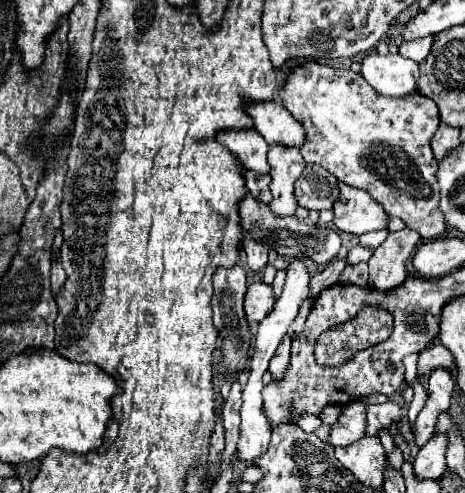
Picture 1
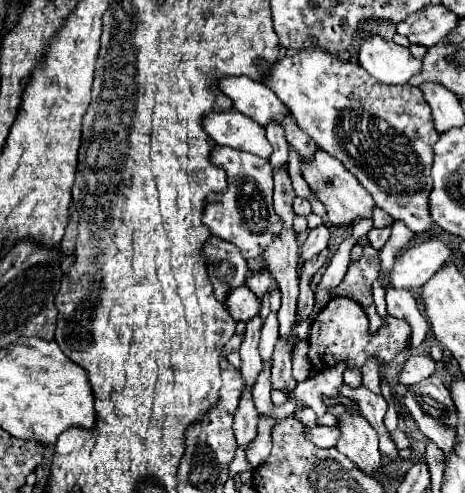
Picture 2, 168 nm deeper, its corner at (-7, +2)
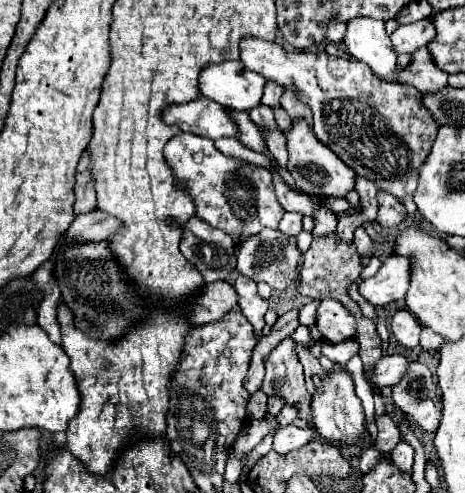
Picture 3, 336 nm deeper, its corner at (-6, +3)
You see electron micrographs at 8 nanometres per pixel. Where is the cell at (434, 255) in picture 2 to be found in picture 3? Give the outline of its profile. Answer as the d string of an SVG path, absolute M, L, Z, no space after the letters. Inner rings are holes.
M391 254L383 260L379 272L363 280L359 292L373 304L385 306L389 302L403 300L411 282L411 256Z

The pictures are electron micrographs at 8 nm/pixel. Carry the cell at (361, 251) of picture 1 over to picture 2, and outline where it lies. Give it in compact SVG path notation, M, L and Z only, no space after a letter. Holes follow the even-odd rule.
M384 227L382 229L373 228L367 236L370 245L374 247L374 249L382 249L384 247L384 243L390 239L390 227Z

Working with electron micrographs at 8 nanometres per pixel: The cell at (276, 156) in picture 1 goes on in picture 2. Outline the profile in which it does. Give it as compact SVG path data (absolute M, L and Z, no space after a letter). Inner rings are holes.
M288 115L288 119L284 119L284 133L288 143L300 153L302 159L312 159L316 145L312 143L312 139L308 139L308 135L304 135L304 131L300 131L300 127L296 125L296 121L292 119L292 115Z

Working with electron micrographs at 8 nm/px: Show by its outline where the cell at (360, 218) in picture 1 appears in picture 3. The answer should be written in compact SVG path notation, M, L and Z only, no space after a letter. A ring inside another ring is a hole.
M293 122L291 132L285 134L287 138L287 150L289 150L289 166L287 170L291 172L295 184L299 190L305 194L321 194L321 196L335 196L335 198L345 198L347 192L355 188L355 172L343 164L343 160L335 158L327 146L323 146L311 128L305 122Z

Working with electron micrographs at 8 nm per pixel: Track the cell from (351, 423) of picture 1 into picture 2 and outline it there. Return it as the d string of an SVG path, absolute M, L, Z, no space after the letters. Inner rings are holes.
M310 427L306 429L306 439L310 443L314 443L316 447L334 447L338 437L340 437L340 431L336 427Z

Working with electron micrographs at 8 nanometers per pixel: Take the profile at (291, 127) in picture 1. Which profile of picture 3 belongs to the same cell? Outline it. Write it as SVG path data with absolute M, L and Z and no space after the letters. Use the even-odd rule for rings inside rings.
M239 62L211 64L199 76L199 90L205 98L237 112L257 108L263 88L265 78L243 68Z

